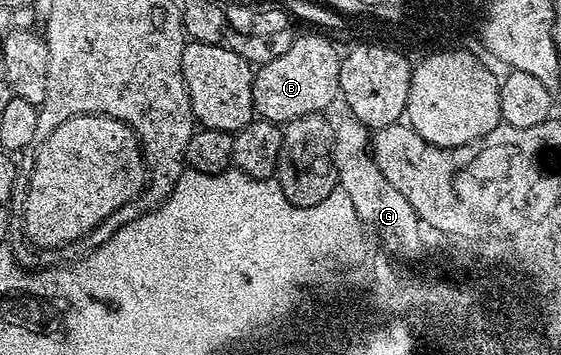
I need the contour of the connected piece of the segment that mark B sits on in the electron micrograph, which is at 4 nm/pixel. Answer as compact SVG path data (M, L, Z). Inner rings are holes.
M323 33L300 34L273 61L262 64L253 75L253 111L256 116L286 119L292 116L318 115L326 112L334 99L340 98L339 64L341 51Z

